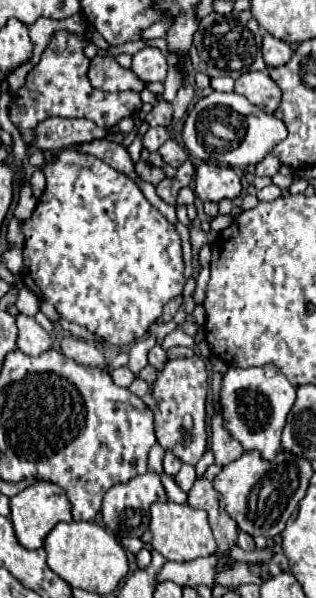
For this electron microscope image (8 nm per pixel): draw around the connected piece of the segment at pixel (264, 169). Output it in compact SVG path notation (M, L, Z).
M266 155L254 169L254 175L256 177L272 177L278 173L278 167L280 167L280 161L274 157L274 155Z

